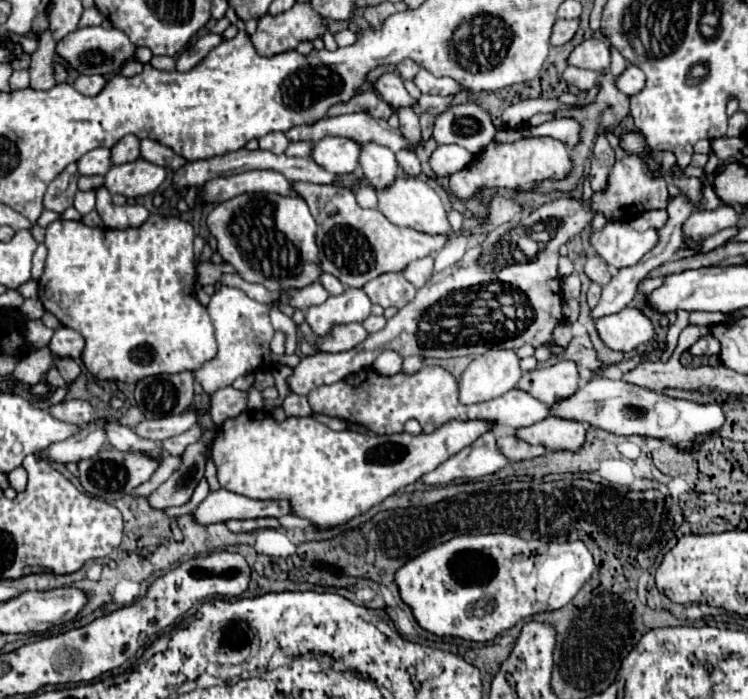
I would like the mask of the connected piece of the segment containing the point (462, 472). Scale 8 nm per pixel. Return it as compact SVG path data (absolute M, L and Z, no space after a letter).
M492 432L480 436L472 446L460 450L456 456L440 464L436 470L422 476L424 484L450 484L454 480L476 480L494 474L508 466L510 460L496 448Z

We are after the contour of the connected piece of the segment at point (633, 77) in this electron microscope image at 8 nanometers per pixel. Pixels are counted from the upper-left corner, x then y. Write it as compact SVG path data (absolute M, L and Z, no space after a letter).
M628 64L626 70L620 76L616 76L616 88L620 92L624 92L626 96L638 94L644 88L644 82L646 82L644 72L640 68L636 68L634 64Z

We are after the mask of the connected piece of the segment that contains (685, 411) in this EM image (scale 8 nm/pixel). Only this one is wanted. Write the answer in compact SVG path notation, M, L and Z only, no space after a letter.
M592 378L578 392L552 406L552 414L576 422L588 422L620 436L646 436L670 440L680 448L692 448L704 436L716 432L724 424L724 412L720 404L694 404L686 400L674 400L670 396L658 396L636 384L610 378Z

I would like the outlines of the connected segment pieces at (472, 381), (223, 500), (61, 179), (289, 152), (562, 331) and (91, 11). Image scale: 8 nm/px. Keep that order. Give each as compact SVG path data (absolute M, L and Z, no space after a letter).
M492 350L474 358L460 378L460 402L478 404L516 388L522 372L514 350Z
M216 490L206 496L206 500L194 510L194 518L200 524L214 524L226 520L246 520L246 518L262 518L262 516L286 516L292 514L292 506L288 500L252 500L248 496L234 494L230 490Z
M70 164L68 168L64 168L64 172L60 172L60 176L52 180L52 184L48 184L44 194L44 208L56 214L62 214L66 208L70 208L74 202L74 194L78 190L76 188L78 176L80 174L76 170L76 164Z
M290 142L290 146L286 148L286 156L304 156L308 158L310 156L310 144L308 142Z
M560 324L560 328L556 328L556 332L552 332L552 344L560 346L560 348L566 348L568 342L570 342L572 334L570 334L570 324Z
M88 8L88 10L84 10L84 14L80 18L80 26L82 28L86 28L86 26L100 26L102 20L104 20L104 16L96 8Z

